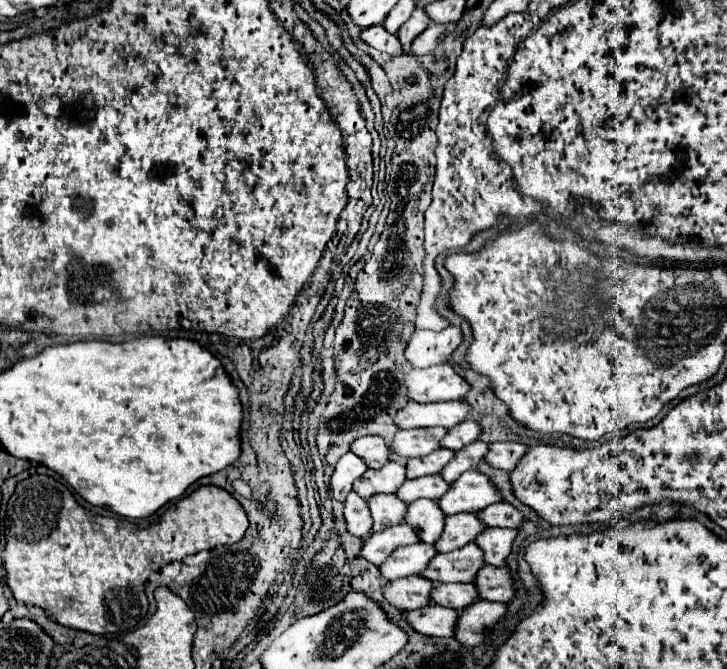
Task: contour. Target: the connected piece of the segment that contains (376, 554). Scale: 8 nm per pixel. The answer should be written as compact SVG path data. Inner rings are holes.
M401 523L399 527L389 527L387 531L379 531L379 533L371 533L365 541L365 547L361 551L361 555L379 565L383 561L387 561L387 557L397 549L397 547L403 547L403 545L413 545L413 543L419 543L419 533L417 529L413 529L411 525L407 523Z

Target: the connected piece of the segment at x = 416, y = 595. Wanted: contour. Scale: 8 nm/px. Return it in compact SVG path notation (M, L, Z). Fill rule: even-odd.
M407 577L407 579L395 579L391 581L383 593L387 601L399 609L421 609L431 603L431 591L433 581L425 577Z

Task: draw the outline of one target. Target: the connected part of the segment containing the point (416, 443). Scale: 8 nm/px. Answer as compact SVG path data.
M415 427L403 429L395 435L391 451L397 457L427 457L441 447L441 439L447 435L445 427Z

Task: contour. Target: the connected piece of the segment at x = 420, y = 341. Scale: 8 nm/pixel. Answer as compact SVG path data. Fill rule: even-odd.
M449 325L443 331L415 331L405 355L415 367L431 367L449 361L461 343L463 331L455 325Z

